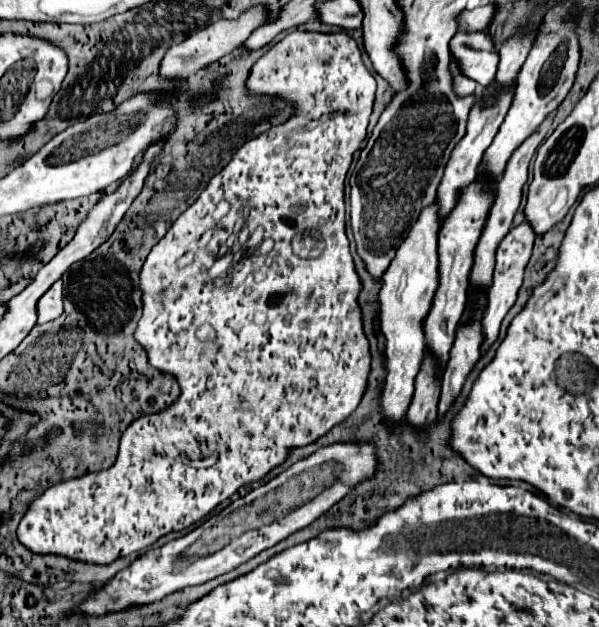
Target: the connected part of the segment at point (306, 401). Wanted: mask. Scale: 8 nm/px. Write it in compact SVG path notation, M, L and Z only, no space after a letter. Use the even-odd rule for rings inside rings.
M292 31L290 35L286 35L282 41L278 41L274 47L268 49L266 55L262 55L248 79L246 79L246 89L250 95L266 95L266 97L274 97L274 99L282 99L286 103L292 105L292 117L280 125L274 127L268 133L262 133L258 139L252 139L250 143L244 143L230 159L230 163L214 175L214 179L210 179L210 183L206 185L206 189L200 193L198 201L186 209L176 221L174 225L168 229L168 233L164 235L164 239L160 239L142 271L140 271L140 287L142 287L142 301L144 301L144 311L142 311L142 319L138 323L136 329L136 341L146 349L148 353L148 361L152 367L160 369L160 371L168 371L176 377L178 385L182 387L182 395L180 399L168 407L162 413L156 415L148 415L142 417L138 421L134 421L126 433L122 435L120 441L120 453L116 463L110 469L98 471L98 473L88 473L70 481L62 481L56 483L52 487L48 487L40 497L36 497L28 511L24 513L16 535L18 541L30 549L36 555L60 555L72 561L82 561L82 563L94 563L94 565L108 565L112 561L116 561L118 557L126 557L130 553L138 553L146 547L150 547L152 543L156 543L160 537L172 533L172 531L182 531L190 525L196 525L200 519L204 519L220 501L228 499L236 489L240 489L242 485L248 485L252 481L262 481L272 469L276 469L278 465L282 465L288 459L288 451L294 447L304 447L314 443L318 437L326 435L334 425L338 425L340 421L344 421L360 403L364 389L366 389L366 379L370 373L370 351L368 351L368 339L362 331L362 319L360 319L360 307L358 307L358 293L360 293L360 279L354 271L354 261L350 255L350 247L348 247L348 237L346 237L346 219L344 219L344 179L346 173L350 169L352 163L352 153L360 147L360 143L366 139L366 127L368 127L368 119L372 113L372 105L374 105L374 93L376 93L376 79L372 77L372 73L368 71L368 67L362 61L362 51L358 47L358 43L348 35L348 33L310 33L310 31ZM238 197L246 197L246 213L248 213L248 225L250 229L262 227L264 229L264 237L274 241L274 247L270 253L266 253L264 257L254 257L254 271L246 277L246 281L240 287L234 289L226 289L226 287L216 287L214 279L208 275L208 269L180 269L178 263L182 259L182 255L186 255L188 251L196 251L198 249L198 239L212 227L212 213L216 209L216 205L220 201L230 201L232 205L238 201ZM306 229L316 229L326 247L322 251L320 257L316 259L300 259L298 255L294 255L292 251L292 237L298 233L304 233Z

